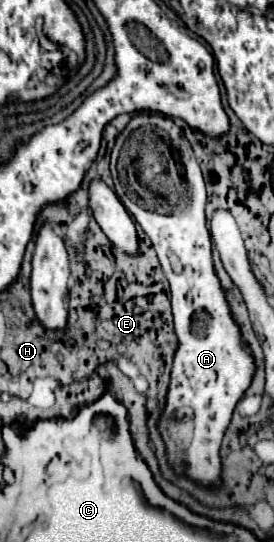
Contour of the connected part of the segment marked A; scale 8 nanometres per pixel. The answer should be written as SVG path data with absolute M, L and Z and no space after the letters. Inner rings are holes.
M151 112L135 113L116 139L110 154L109 168L117 196L129 211L129 215L141 225L145 235L151 239L153 249L157 251L157 257L161 261L163 273L171 285L171 303L173 303L175 333L179 337L179 347L171 371L167 407L159 421L159 429L167 445L169 463L179 475L183 473L203 485L219 485L221 439L231 421L237 401L243 397L253 379L255 363L251 353L241 343L239 327L231 319L223 289L213 269L211 233L207 229L207 219L205 219L205 203L207 203L205 181L189 141L181 137L181 129L171 118ZM146 125L157 126L167 131L172 146L178 148L181 153L184 176L189 185L189 205L185 211L175 211L173 215L151 213L141 209L125 195L118 179L118 157L130 133Z

